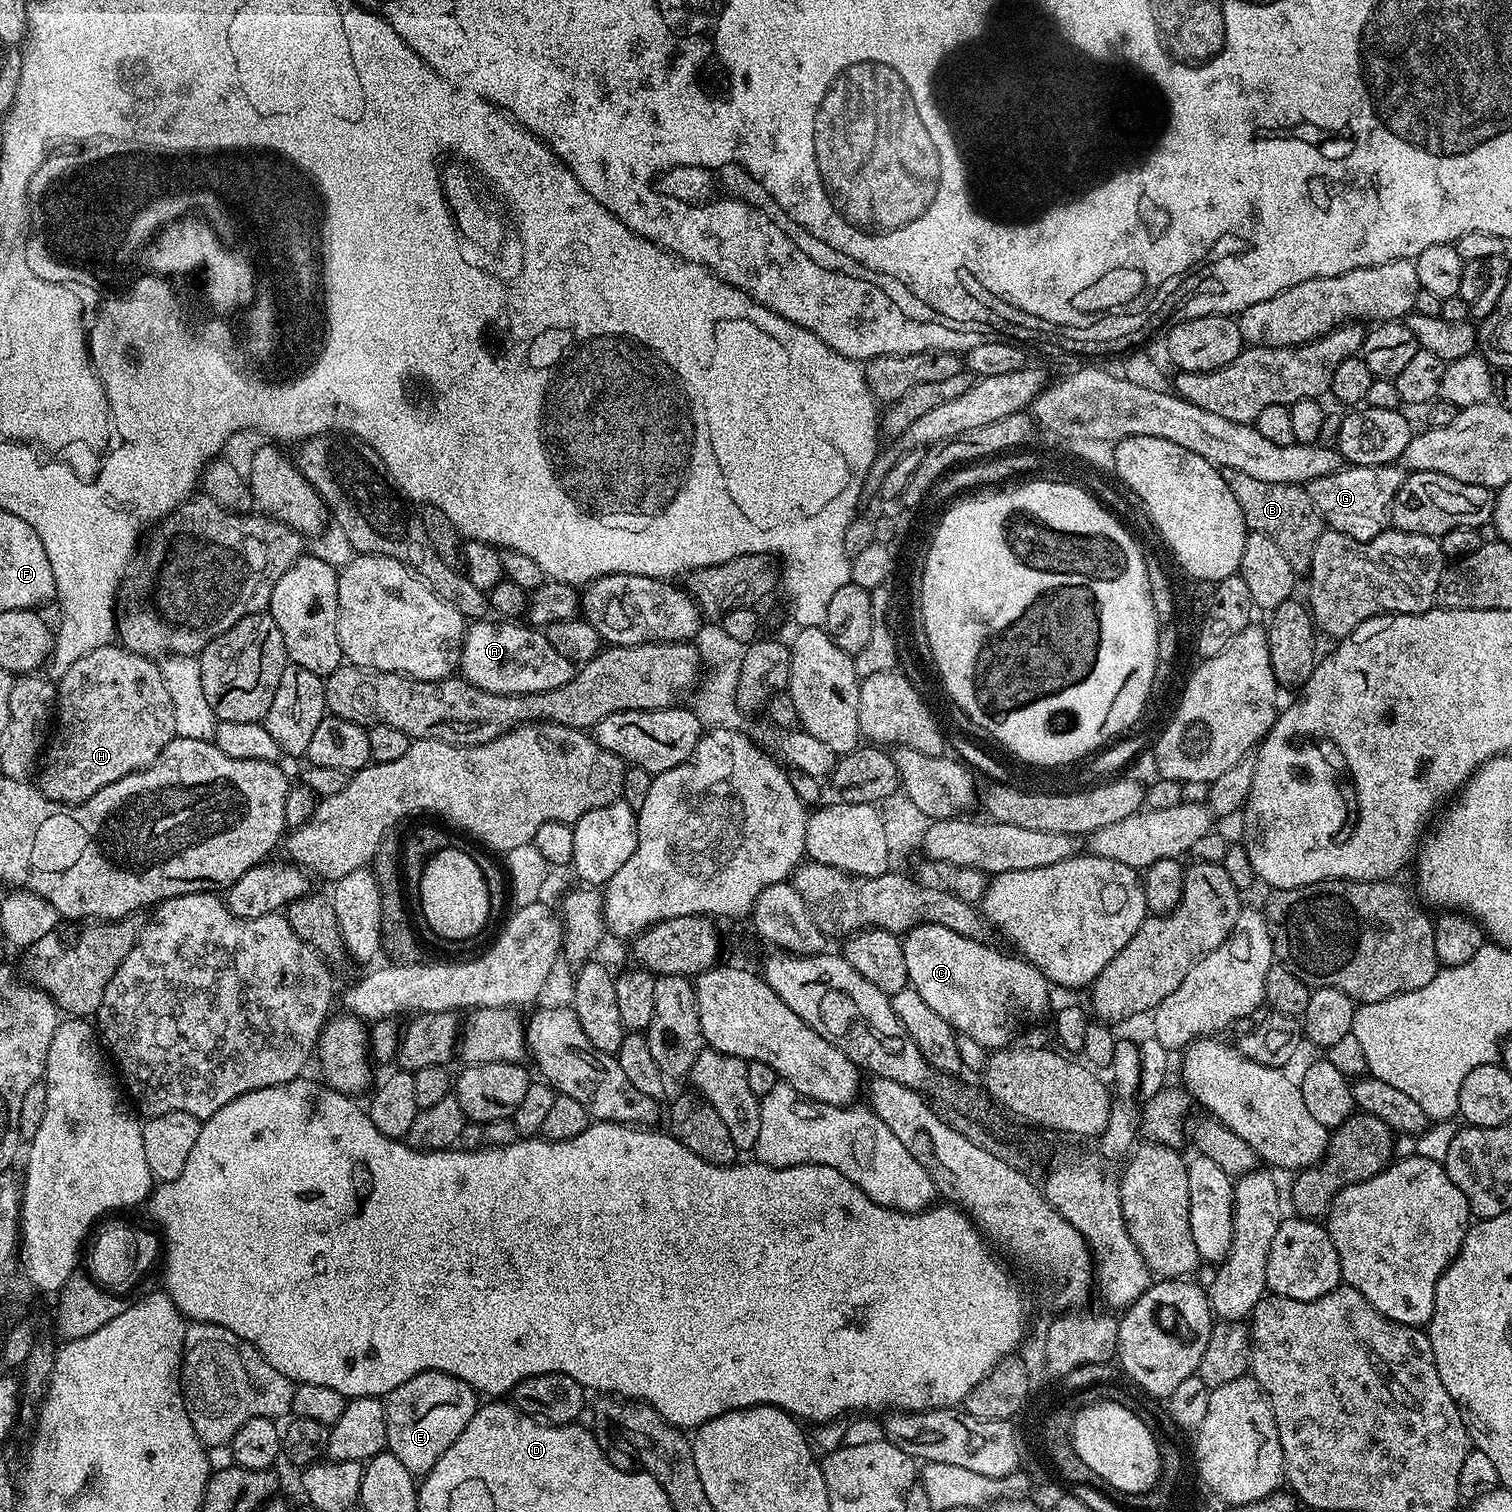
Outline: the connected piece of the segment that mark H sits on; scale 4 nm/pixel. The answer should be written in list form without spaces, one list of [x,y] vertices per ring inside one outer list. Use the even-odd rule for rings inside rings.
[[[112,642],[91,650],[86,657],[74,662],[65,676],[58,680],[55,719],[54,735],[38,772],[38,787],[45,798],[55,800],[57,804],[82,804],[98,794],[102,786],[110,786],[110,782],[118,782],[118,778],[152,767],[158,754],[162,754],[169,742],[177,737],[174,706],[171,705],[161,665],[155,659],[139,656]]]

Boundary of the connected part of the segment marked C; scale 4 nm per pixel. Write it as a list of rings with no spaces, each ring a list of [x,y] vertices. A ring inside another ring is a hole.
[[[937,924],[916,925],[903,937],[902,943],[910,987],[922,994],[922,1002],[926,1002],[934,1014],[946,1018],[957,1033],[970,1034],[970,1038],[974,1038],[974,1042],[981,1044],[985,1050],[1009,1047],[1013,1043],[1012,1031],[1016,1028],[1016,1019],[1025,1016],[1028,1020],[1036,1020],[1048,1008],[1048,979],[1019,955],[1007,956],[991,948],[991,943],[962,938],[962,934],[954,934],[954,930],[946,930],[946,926]]]

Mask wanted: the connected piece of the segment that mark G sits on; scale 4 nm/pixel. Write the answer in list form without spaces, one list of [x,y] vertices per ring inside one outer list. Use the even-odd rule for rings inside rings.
[[[1353,464],[1307,485],[1308,493],[1327,527],[1355,540],[1372,540],[1390,524],[1394,494],[1402,486],[1406,472],[1396,464],[1358,466]]]

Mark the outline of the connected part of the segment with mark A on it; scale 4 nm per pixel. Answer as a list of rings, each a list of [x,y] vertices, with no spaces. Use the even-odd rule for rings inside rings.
[[[480,618],[467,625],[458,668],[468,683],[493,694],[511,696],[554,690],[570,682],[574,671],[572,661],[550,646],[543,631],[524,622],[497,622],[492,618]]]

